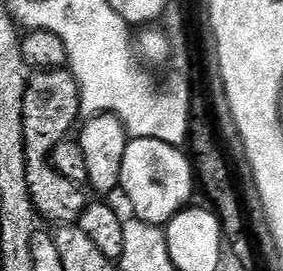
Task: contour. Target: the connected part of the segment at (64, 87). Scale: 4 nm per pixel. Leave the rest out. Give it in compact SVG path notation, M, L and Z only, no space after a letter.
M68 68L39 69L30 76L27 83L27 91L23 99L23 139L25 140L25 150L27 151L27 187L36 207L38 214L49 221L54 221L54 226L71 225L77 222L79 215L85 209L87 196L80 184L71 179L67 179L59 173L53 165L53 152L55 147L59 147L61 141L70 136L69 133L78 124L77 117L82 116L81 100L79 99L79 87L77 81L69 72Z

